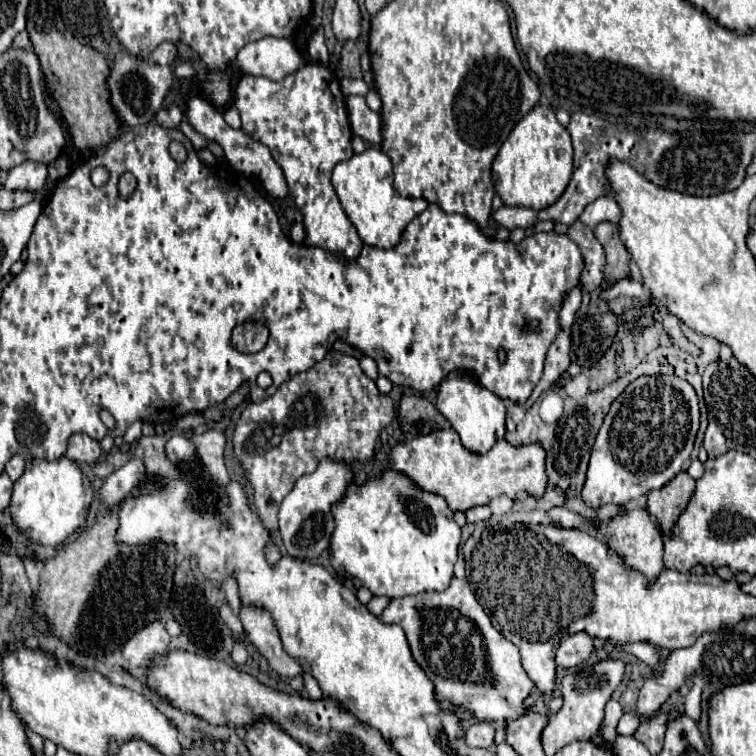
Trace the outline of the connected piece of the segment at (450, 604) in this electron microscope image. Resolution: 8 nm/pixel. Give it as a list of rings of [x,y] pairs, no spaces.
[[[452,577],[450,587],[442,593],[390,599],[380,621],[396,623],[404,629],[412,657],[432,681],[438,701],[450,701],[480,721],[508,723],[526,713],[522,701],[530,695],[534,683],[522,669],[518,647],[492,627],[466,579]]]

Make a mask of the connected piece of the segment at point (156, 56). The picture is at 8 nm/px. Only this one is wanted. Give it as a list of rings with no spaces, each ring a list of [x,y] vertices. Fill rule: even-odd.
[[[162,43],[152,51],[152,61],[160,65],[170,65],[176,61],[176,47],[172,43]]]

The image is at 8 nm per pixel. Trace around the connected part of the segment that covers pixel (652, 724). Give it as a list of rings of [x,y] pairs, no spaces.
[[[672,713],[670,717],[660,715],[660,717],[652,717],[652,719],[644,719],[640,721],[640,727],[636,729],[636,739],[640,739],[640,743],[644,743],[652,755],[658,755],[662,745],[664,745],[664,731],[666,731],[666,723],[676,717],[678,713]]]

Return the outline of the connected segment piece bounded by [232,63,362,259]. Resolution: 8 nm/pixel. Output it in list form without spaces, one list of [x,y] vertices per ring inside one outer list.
[[[316,63],[282,81],[240,73],[232,89],[232,105],[240,111],[242,131],[270,149],[274,161],[284,171],[290,197],[302,207],[306,243],[354,259],[360,253],[362,239],[346,217],[330,183],[334,165],[354,155],[344,99],[336,73],[330,67]]]

